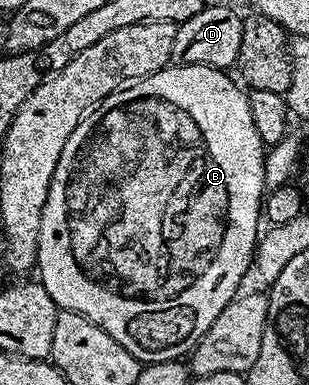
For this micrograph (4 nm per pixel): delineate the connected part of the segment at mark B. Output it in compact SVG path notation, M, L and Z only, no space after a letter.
M186 64L166 66L160 72L130 83L119 92L112 92L92 112L85 114L79 126L75 126L71 138L67 138L67 146L63 146L59 166L55 166L55 174L51 178L47 202L43 206L41 230L37 234L35 268L41 271L39 282L47 294L51 294L58 309L86 316L111 334L111 338L115 338L115 342L119 342L119 346L126 348L142 365L161 364L164 360L180 361L184 352L185 355L192 353L211 322L219 318L223 306L230 304L233 297L238 295L240 288L237 287L255 260L259 239L257 223L263 220L263 197L267 192L267 148L262 144L255 122L252 121L248 95L237 89L238 81L234 80L222 69L211 68L208 64Z

